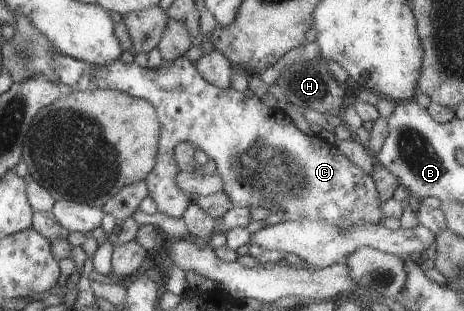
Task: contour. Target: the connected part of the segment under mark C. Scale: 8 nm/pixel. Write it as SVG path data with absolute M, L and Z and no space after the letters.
M56 53L52 56L52 64L56 70L54 76L58 76L60 84L65 85L68 91L109 89L124 92L130 97L146 100L156 110L160 122L156 162L144 180L148 186L148 197L156 205L157 211L166 217L181 219L182 212L193 201L174 184L174 176L178 168L172 150L180 142L192 144L195 150L206 152L208 159L214 161L215 172L222 178L224 184L223 192L234 207L264 208L269 209L271 214L282 212L285 220L289 221L302 220L302 218L324 220L337 228L369 223L379 224L380 218L384 217L380 212L381 203L371 176L350 162L346 156L342 156L334 144L324 142L322 138L318 138L318 135L306 136L296 128L282 110L268 108L255 95L248 98L244 93L239 93L232 88L222 90L206 83L193 63L184 57L176 58L172 62L163 61L159 68L141 68L134 62L124 64L120 60L114 60L104 66L92 66Z

